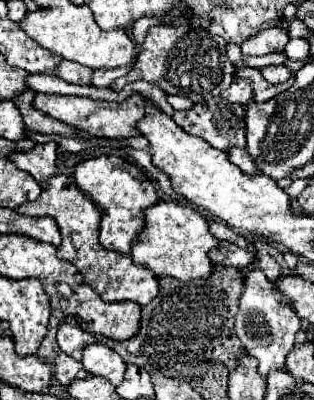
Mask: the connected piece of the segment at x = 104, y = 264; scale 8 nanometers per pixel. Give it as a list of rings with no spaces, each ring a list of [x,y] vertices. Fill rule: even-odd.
[[[67,175],[49,177],[47,187],[41,191],[39,199],[19,205],[17,211],[23,215],[33,215],[33,217],[47,215],[57,221],[61,239],[63,239],[63,243],[57,251],[57,257],[71,261],[83,273],[83,281],[87,281],[87,285],[91,285],[91,289],[95,289],[95,293],[103,301],[107,301],[107,303],[133,301],[139,305],[147,305],[147,303],[151,303],[151,299],[157,297],[159,281],[151,271],[147,271],[141,265],[135,265],[129,255],[103,249],[103,245],[99,243],[101,211],[95,207],[95,203],[87,195],[83,195],[75,187],[73,177],[67,177]]]

